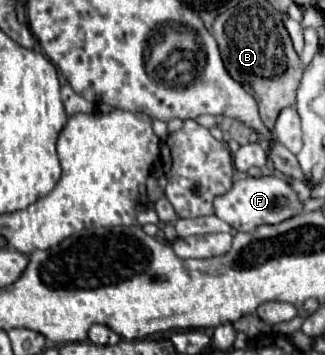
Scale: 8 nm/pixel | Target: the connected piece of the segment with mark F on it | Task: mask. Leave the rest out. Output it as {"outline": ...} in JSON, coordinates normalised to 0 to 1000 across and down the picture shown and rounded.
{"outline":[[[757,496],[745,507],[726,507],[720,524],[658,563],[658,586],[671,614],[702,625],[732,654],[782,654],[800,631],[862,631],[911,603],[929,597],[929,569],[917,563],[917,546],[905,530],[874,507],[849,496]]]}

